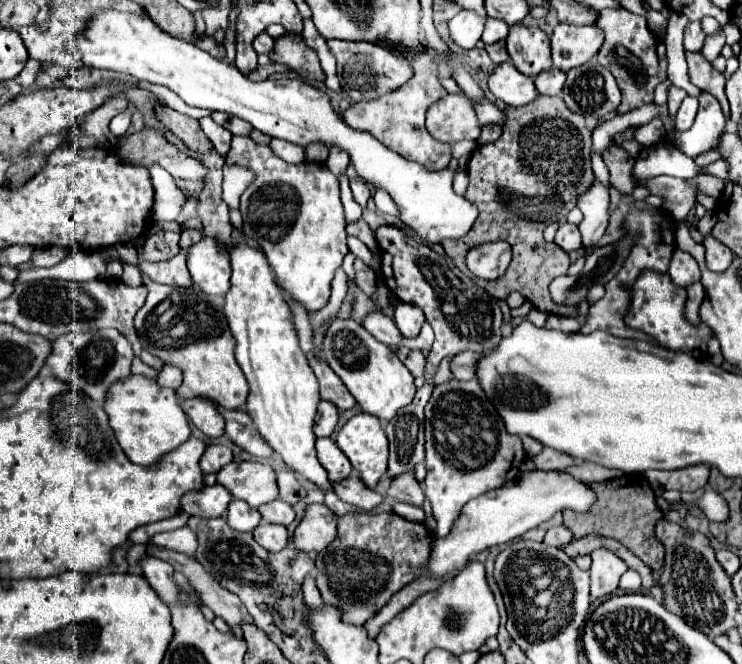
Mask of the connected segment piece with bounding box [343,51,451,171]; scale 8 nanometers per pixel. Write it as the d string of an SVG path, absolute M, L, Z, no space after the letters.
M423 51L421 57L411 59L411 65L415 69L415 75L409 83L405 83L401 89L383 95L379 99L373 99L369 103L355 103L349 107L343 115L345 123L353 129L367 131L377 141L381 141L385 147L397 151L401 157L409 161L417 161L423 167L429 167L431 171L441 171L451 161L451 145L441 143L431 137L431 133L425 129L425 113L427 109L441 97L447 95L443 85L439 83L439 73L433 63L433 55L429 51Z

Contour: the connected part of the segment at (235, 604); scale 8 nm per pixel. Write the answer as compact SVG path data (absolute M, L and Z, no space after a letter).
M153 543L147 545L147 553L169 561L175 571L181 571L189 579L191 587L199 593L201 601L211 607L213 613L221 617L227 625L241 625L243 621L251 621L251 615L245 611L245 605L237 599L237 595L225 591L213 577L207 575L207 571L195 559L189 559L189 555L177 555L177 551L153 547Z

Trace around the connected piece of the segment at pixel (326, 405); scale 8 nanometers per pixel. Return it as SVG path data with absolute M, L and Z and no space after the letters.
M321 401L319 403L319 409L317 409L315 425L313 425L315 435L317 437L329 437L335 431L337 417L339 417L337 407L333 407L333 403L329 403L329 401Z

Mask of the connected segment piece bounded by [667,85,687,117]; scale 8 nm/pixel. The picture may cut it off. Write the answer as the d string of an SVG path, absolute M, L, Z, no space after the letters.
M674 85L669 88L667 105L669 105L669 113L675 117L681 101L687 96L686 91L679 91L679 89L674 89Z

